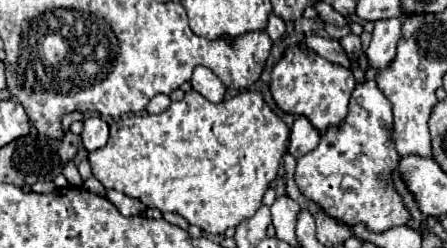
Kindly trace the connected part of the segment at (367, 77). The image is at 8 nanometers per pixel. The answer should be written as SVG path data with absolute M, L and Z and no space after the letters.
M400 18L378 20L374 24L372 42L366 50L368 68L364 72L364 82L356 84L350 96L344 124L340 124L340 128L328 128L322 134L320 144L312 152L298 158L294 174L300 192L308 200L316 202L326 216L346 226L364 224L370 232L386 232L394 226L406 226L410 218L410 212L392 180L392 172L400 162L400 154L392 144L392 106L376 86L378 74L388 68L396 56L400 26Z

